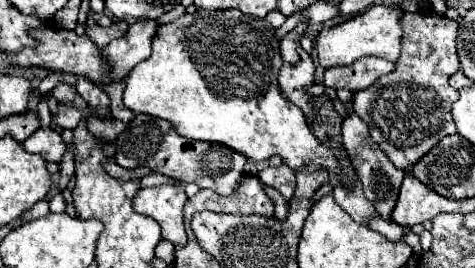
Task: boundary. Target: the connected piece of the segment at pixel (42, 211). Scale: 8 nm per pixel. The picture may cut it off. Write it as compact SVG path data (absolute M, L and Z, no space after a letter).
M45 197L45 199L41 199L35 207L31 207L27 213L23 213L23 221L33 221L33 219L37 219L37 217L45 217L49 213L49 199Z

